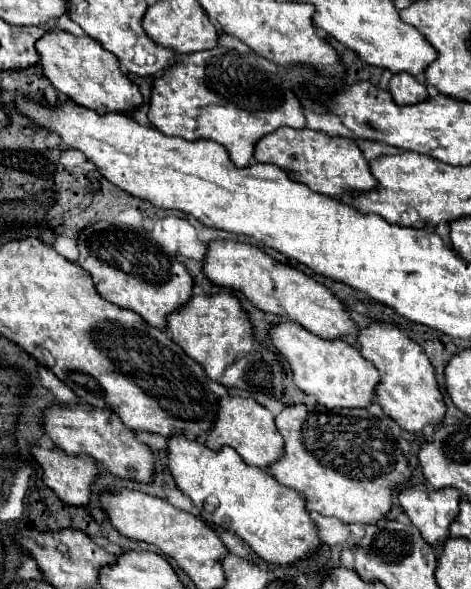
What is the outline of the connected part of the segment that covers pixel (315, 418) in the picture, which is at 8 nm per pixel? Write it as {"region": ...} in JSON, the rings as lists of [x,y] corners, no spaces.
{"region":[[[290,405],[276,415],[276,427],[284,437],[284,455],[274,461],[268,471],[280,483],[306,499],[306,509],[330,515],[342,523],[372,523],[380,521],[392,507],[392,491],[406,483],[410,467],[402,455],[394,433],[386,423],[366,409],[326,409],[322,405]]]}

